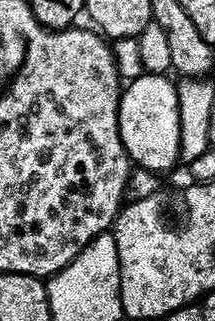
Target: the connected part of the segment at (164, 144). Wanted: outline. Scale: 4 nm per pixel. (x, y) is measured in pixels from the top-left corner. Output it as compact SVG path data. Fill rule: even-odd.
M146 72L121 89L118 97L118 130L120 142L130 156L131 165L151 174L166 172L179 163L180 120L177 87L166 74Z

